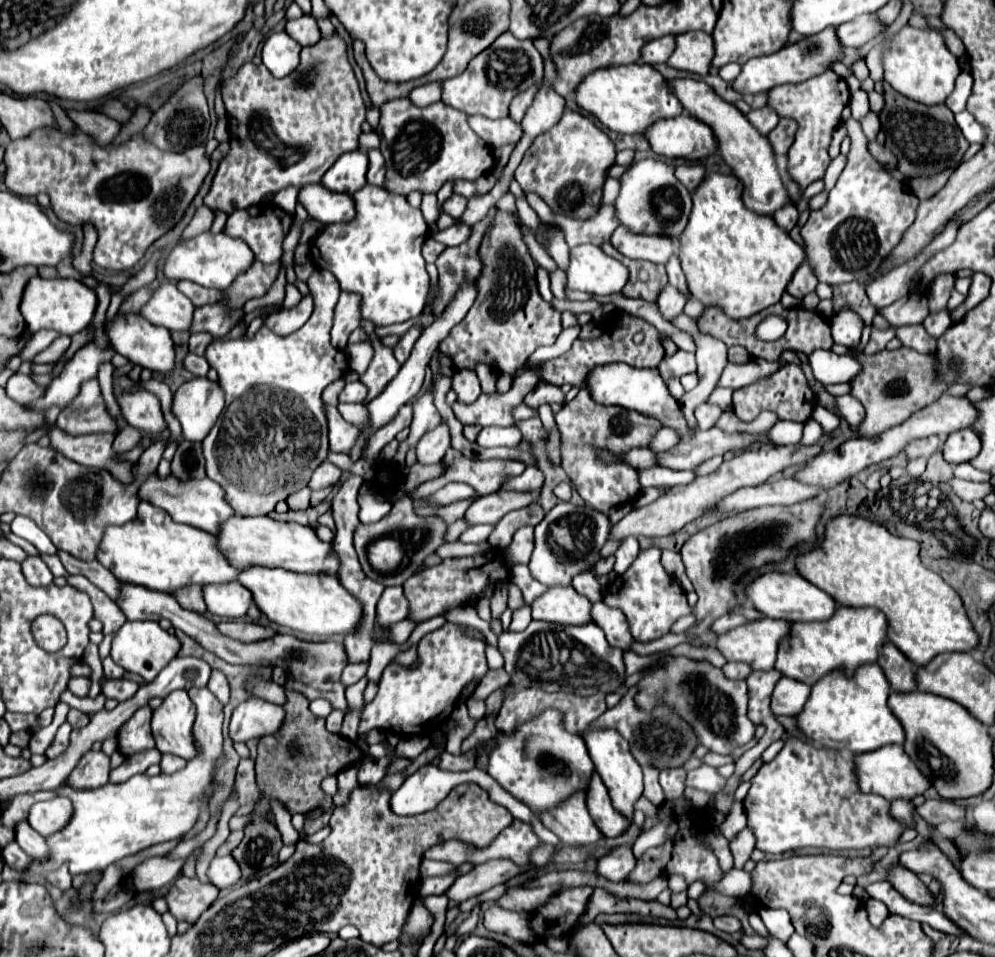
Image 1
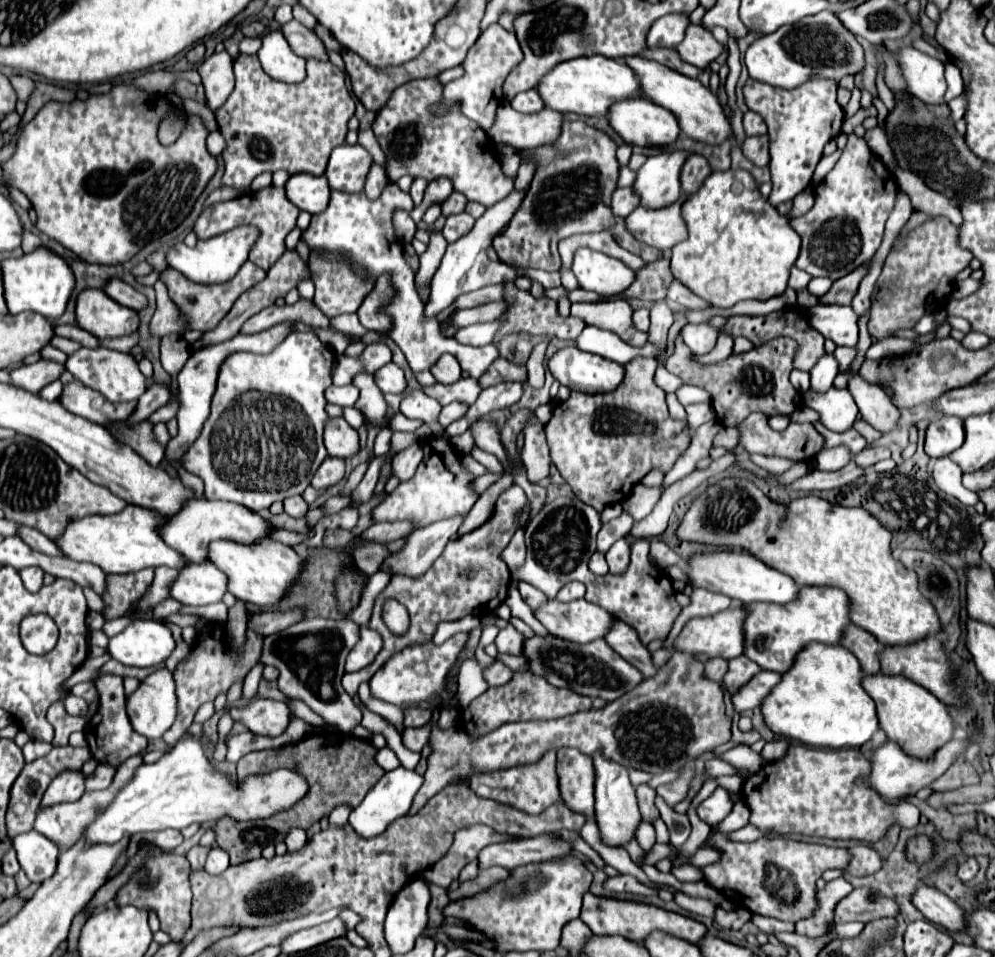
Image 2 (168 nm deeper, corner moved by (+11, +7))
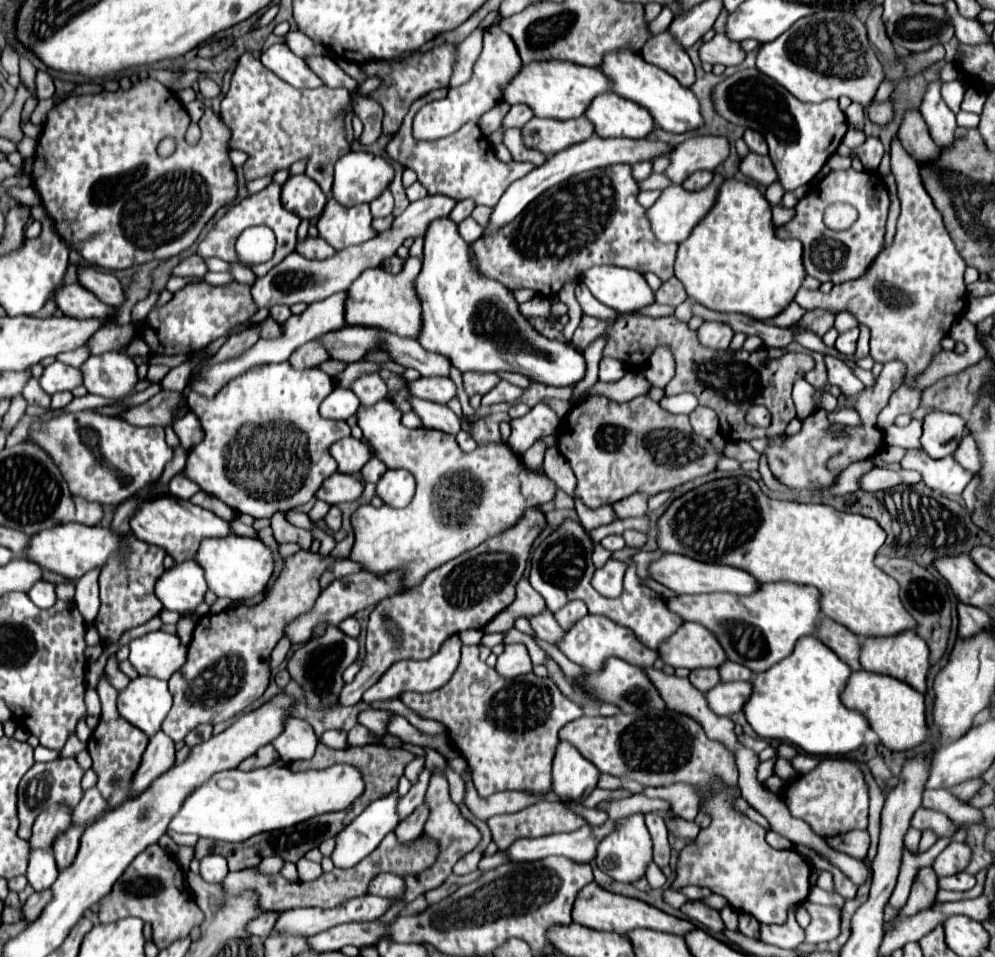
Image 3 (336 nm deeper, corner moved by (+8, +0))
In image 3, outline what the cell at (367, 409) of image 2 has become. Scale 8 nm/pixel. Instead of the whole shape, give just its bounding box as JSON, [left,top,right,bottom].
[349,398,555,590]

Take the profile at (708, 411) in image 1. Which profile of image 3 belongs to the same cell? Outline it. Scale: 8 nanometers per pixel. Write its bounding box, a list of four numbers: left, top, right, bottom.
[689,406,719,438]

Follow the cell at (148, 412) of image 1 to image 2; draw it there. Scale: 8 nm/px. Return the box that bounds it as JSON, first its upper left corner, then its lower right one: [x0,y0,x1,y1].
[66,347,146,403]

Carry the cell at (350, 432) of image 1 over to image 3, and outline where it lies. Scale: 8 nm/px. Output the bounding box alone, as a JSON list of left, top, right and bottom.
[329,436,371,474]

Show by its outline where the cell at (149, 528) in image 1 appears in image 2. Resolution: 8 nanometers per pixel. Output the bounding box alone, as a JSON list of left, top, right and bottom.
[54,505,188,573]

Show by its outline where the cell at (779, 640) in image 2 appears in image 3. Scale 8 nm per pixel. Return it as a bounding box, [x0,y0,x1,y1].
[669,584,823,674]

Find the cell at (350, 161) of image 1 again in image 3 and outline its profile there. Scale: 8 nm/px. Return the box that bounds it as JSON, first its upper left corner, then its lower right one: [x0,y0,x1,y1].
[333,152,393,206]

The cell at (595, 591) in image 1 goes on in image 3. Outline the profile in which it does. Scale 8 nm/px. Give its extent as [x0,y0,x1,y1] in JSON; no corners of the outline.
[555,600,587,630]

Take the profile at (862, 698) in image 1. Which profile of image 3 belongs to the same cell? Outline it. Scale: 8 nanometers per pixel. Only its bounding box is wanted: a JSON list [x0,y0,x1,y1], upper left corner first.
[743,636,871,756]

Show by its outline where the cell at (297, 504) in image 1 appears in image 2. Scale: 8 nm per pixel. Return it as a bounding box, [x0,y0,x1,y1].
[284,497,308,519]

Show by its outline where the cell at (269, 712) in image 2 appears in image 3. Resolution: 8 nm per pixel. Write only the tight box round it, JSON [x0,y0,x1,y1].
[271,716,317,764]

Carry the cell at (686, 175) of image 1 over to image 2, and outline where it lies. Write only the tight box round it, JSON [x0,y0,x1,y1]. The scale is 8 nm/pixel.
[682,155,712,193]

